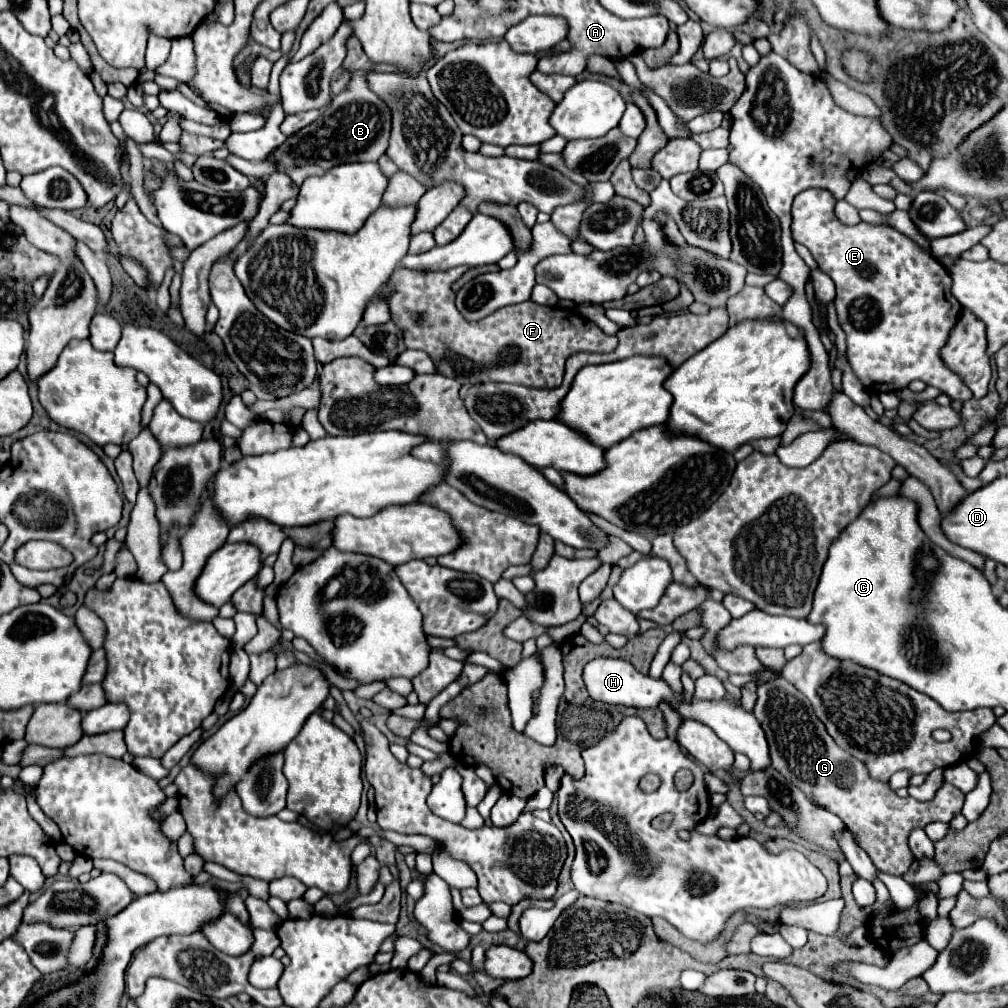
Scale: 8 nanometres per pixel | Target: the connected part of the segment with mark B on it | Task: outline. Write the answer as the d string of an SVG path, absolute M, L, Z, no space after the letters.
M352 71L348 89L332 97L330 105L314 123L296 131L292 137L286 137L286 141L270 157L278 165L278 171L300 165L320 165L322 169L332 169L344 163L378 161L386 153L392 131L392 111L384 105L384 99L376 97L376 93L368 89L368 73L372 71Z

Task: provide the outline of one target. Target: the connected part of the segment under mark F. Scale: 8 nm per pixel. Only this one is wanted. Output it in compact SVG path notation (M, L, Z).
M456 267L440 273L424 273L424 271L410 271L410 269L396 269L390 277L388 285L392 295L388 297L392 321L402 329L404 343L408 349L420 349L432 357L434 363L450 363L452 367L438 367L438 371L446 377L460 381L462 385L478 385L488 381L504 381L504 383L518 383L528 387L558 387L564 377L564 363L572 353L590 351L590 353L610 353L616 349L618 339L606 335L590 323L580 313L576 315L572 309L538 305L534 301L524 301L520 305L510 305L498 309L490 317L480 321L464 321L460 311L456 309L456 293L452 291L452 283L458 281L468 269Z

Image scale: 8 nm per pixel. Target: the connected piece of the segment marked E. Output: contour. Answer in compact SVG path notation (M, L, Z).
M806 189L798 193L792 203L792 237L808 247L818 263L818 269L830 275L836 285L834 309L838 323L848 337L848 361L854 375L872 393L900 391L910 381L920 379L926 385L940 389L954 401L972 399L972 391L940 359L940 347L946 343L948 333L963 309L952 295L952 279L946 267L916 241L888 225L858 223L848 227L840 223L834 215L834 203L836 199L826 189Z

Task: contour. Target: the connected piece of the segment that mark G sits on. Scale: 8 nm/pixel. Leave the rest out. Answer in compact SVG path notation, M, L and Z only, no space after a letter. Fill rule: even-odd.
M786 679L758 685L754 715L766 731L772 767L788 777L810 801L836 813L872 863L888 875L904 875L910 869L914 857L910 855L908 833L912 829L924 829L934 821L950 823L962 811L964 793L950 783L942 785L932 801L920 803L912 797L900 799L888 783L872 779L862 761L836 745L812 711L812 703Z

